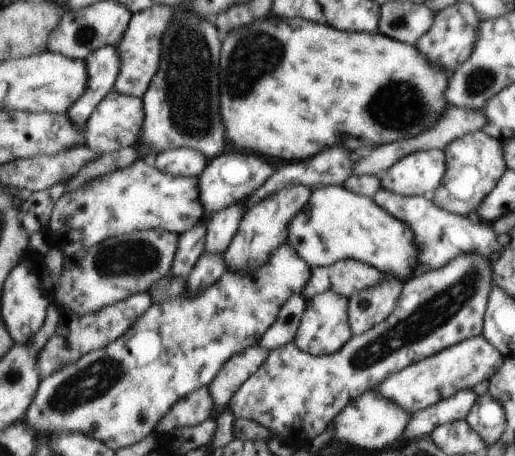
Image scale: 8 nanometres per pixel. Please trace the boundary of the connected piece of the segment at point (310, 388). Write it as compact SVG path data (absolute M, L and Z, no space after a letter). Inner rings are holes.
M470 251L455 256L439 269L430 269L404 284L394 312L368 332L353 335L346 346L337 353L316 356L300 350L294 343L271 351L269 360L238 389L230 411L235 418L259 422L271 430L274 437L277 434L286 434L288 438L314 440L327 430L328 424L350 403L357 401L364 393L378 390L394 373L432 357L433 354L458 344L461 340L482 334L492 279L492 261L480 253Z

